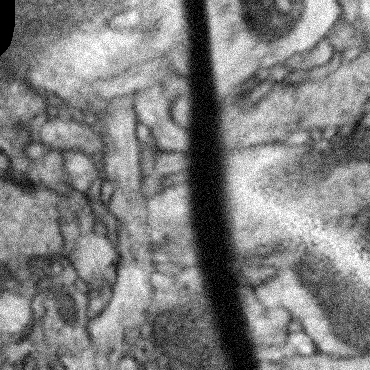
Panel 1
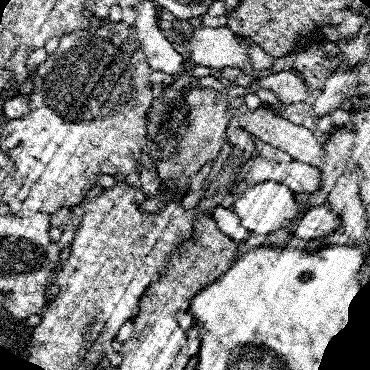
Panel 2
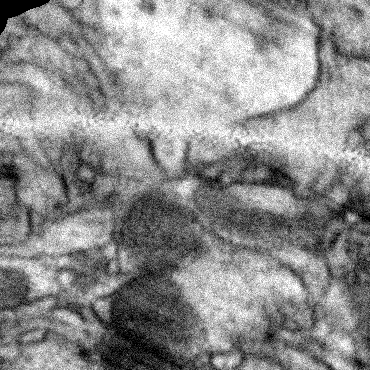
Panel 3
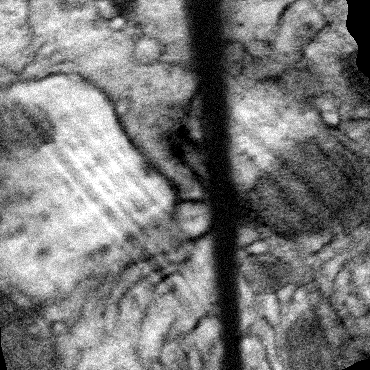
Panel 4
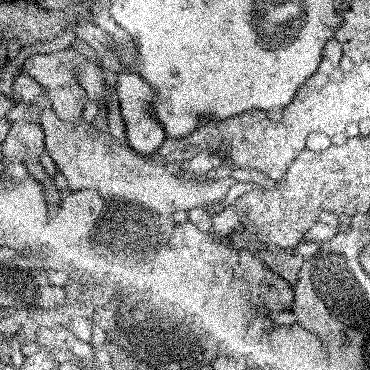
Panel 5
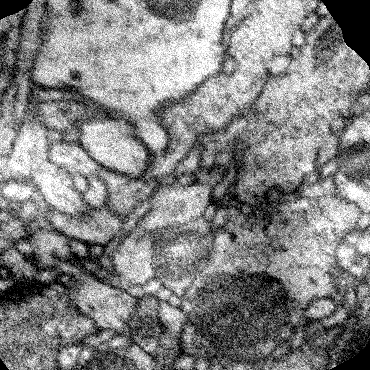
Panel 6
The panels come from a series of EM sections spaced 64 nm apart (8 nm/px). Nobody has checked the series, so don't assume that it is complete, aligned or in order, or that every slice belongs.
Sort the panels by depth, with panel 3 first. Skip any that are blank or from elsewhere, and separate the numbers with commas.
3, 4, 5, 6, 2, 1

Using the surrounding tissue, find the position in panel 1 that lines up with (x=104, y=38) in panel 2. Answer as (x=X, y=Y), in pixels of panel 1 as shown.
(x=151, y=344)

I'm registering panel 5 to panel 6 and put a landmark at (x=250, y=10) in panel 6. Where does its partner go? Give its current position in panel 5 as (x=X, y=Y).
(x=330, y=79)

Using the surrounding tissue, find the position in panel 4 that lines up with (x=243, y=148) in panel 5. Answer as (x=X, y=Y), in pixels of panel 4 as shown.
(x=165, y=123)

